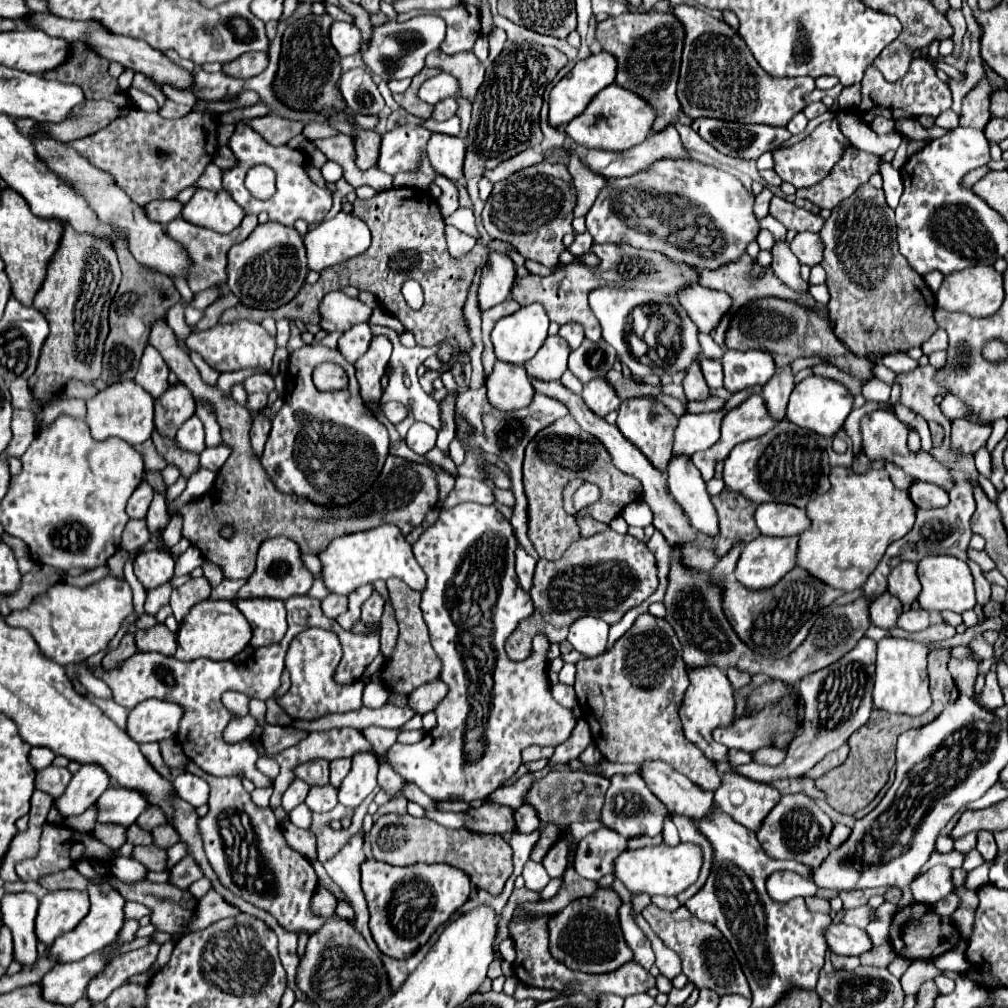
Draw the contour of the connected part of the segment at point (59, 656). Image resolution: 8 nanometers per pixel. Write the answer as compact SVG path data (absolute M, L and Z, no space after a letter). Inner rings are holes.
M107 576L87 588L75 588L59 582L45 594L37 596L35 604L31 604L27 610L9 614L5 622L9 626L29 630L47 658L67 666L79 664L89 656L105 650L129 614L133 614L129 584L115 576Z

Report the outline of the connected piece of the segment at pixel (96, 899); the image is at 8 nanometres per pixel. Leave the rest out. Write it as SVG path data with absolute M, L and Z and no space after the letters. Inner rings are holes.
M91 884L89 886L89 898L91 898L91 908L89 908L89 914L81 920L81 924L73 930L73 932L67 932L63 936L59 936L55 940L55 944L51 946L49 954L51 956L57 956L59 962L73 962L73 960L83 960L85 956L89 956L91 952L97 952L97 950L103 950L105 946L109 946L115 936L119 934L119 930L123 928L123 922L125 922L125 914L123 914L123 906L125 906L125 900L123 896L113 890L111 886L107 884Z

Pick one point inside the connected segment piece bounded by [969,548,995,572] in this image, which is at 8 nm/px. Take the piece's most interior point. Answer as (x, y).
(980, 556)

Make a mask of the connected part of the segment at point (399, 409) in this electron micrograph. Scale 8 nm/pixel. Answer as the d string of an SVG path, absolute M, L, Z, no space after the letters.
M385 402L385 404L365 404L373 414L375 412L383 412L387 420L391 420L393 424L399 424L405 416L407 416L407 408L403 404L397 404L397 402Z

